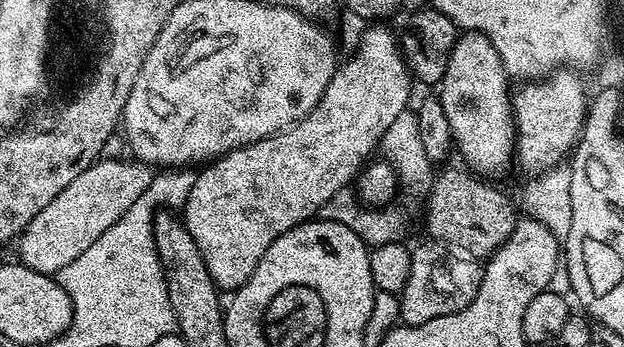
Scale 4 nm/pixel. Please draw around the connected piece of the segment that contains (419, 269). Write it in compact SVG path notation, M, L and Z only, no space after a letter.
M430 239L428 243L412 249L411 274L407 286L399 293L401 320L409 326L461 312L471 298L475 298L481 285L483 268L474 257L464 255L452 244L443 244L440 240Z

